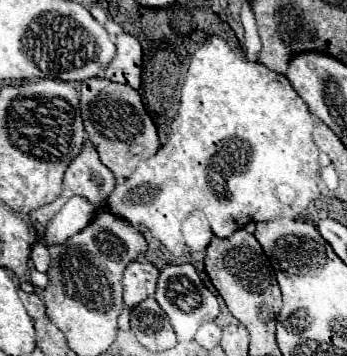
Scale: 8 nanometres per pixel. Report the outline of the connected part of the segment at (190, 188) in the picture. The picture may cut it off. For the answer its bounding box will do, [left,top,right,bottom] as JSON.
[105,37,319,257]

